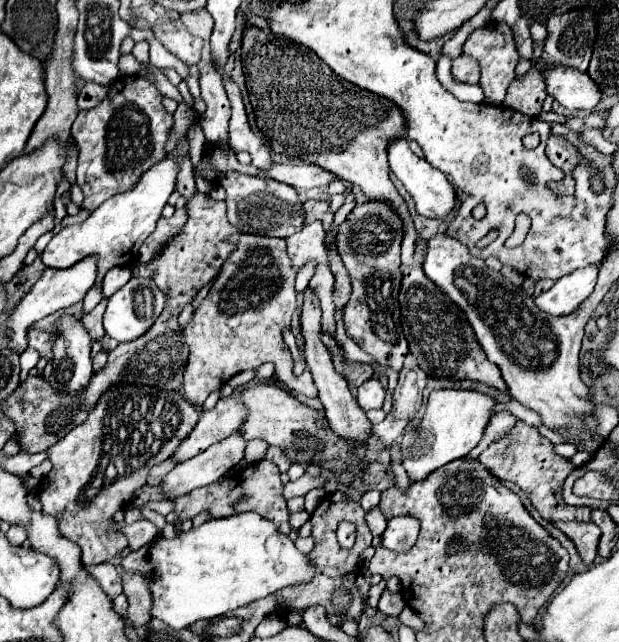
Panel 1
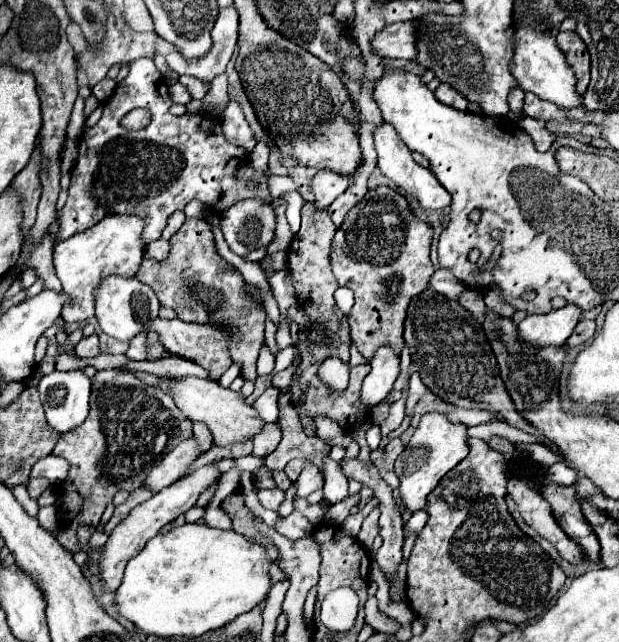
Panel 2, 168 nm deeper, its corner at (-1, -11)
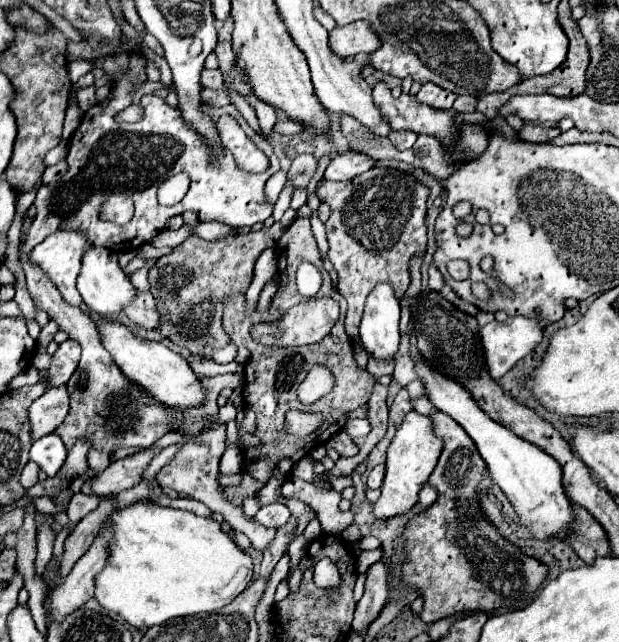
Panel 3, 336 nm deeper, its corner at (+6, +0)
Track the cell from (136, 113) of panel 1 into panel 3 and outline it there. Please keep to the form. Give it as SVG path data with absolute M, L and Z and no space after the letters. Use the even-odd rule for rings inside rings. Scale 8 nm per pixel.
M131 54L131 66L129 70L115 78L113 90L107 96L107 100L95 104L89 108L79 128L73 132L69 140L69 170L61 176L59 182L41 186L33 206L37 208L37 214L29 226L29 232L25 240L21 242L21 254L27 256L31 248L39 242L43 242L49 234L57 230L75 230L87 236L89 242L95 246L109 248L111 252L125 252L135 250L155 238L161 230L165 230L165 224L171 216L183 214L187 210L195 212L203 222L223 222L233 228L247 228L255 226L259 222L265 222L271 212L273 204L265 198L265 182L279 172L279 160L273 154L271 144L255 134L245 118L239 114L235 106L225 108L211 108L203 106L203 110L217 120L221 114L233 116L239 126L243 128L247 136L255 142L259 150L263 150L269 158L269 168L261 174L251 174L241 168L237 168L235 158L229 150L221 152L219 162L211 162L211 154L205 146L205 138L201 138L197 132L193 132L181 118L179 108L173 108L165 104L163 98L147 94L141 98L141 108L145 110L145 116L135 124L117 124L115 116L131 106L131 90L145 82L145 58L139 54ZM187 172L191 178L189 192L185 198L175 206L161 206L157 202L157 188L173 174ZM123 192L135 202L135 216L131 222L119 226L113 222L99 220L99 206L101 202L113 194Z

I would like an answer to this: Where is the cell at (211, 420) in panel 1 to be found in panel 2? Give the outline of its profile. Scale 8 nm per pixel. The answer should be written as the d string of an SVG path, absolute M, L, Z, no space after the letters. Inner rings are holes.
M194 437L178 443L170 453L166 453L162 457L162 461L152 467L152 471L148 473L148 479L144 481L144 485L152 487L152 491L160 491L172 483L176 483L186 471L190 465L196 463L196 459L202 455L198 451L198 441Z

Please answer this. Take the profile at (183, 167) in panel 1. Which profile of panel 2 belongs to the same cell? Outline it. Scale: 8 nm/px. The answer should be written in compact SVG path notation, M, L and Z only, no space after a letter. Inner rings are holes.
M186 219L176 235L170 239L170 253L164 261L150 257L142 259L136 279L150 285L164 307L172 307L178 319L188 323L220 323L232 327L230 355L242 363L244 380L255 382L258 353L264 345L266 313L246 291L238 269L228 265L214 247L214 235L204 219Z

